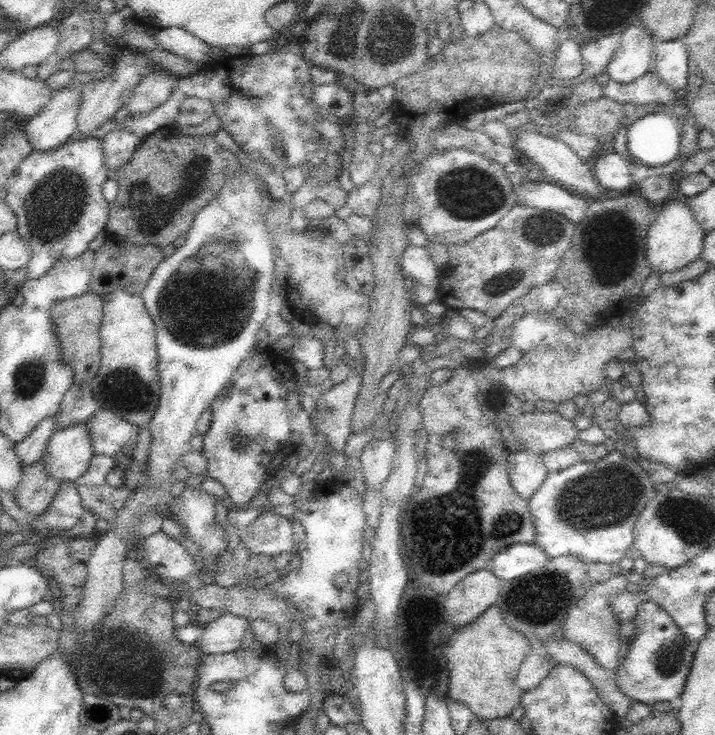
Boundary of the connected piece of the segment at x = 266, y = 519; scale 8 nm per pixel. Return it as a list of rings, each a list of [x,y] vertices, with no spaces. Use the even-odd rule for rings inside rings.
[[[267,511],[255,518],[250,524],[244,547],[251,554],[266,554],[276,557],[278,554],[294,553],[293,522],[286,517]]]

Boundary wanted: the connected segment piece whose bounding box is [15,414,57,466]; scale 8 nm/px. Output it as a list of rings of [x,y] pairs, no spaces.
[[[57,414],[44,418],[24,440],[15,443],[17,459],[22,463],[22,466],[32,464],[32,462],[42,458],[52,433],[57,429],[56,421]]]

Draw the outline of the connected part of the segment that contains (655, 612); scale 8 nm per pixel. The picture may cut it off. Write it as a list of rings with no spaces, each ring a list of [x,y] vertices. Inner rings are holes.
[[[641,601],[635,616],[635,635],[629,642],[628,656],[616,673],[616,687],[633,701],[650,705],[654,702],[670,702],[673,708],[680,706],[680,693],[690,671],[696,645],[684,640],[682,631],[674,619],[658,603]]]

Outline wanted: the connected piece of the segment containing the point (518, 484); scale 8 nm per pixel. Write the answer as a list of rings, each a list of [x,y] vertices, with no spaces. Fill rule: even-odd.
[[[514,449],[507,459],[507,473],[513,489],[518,496],[529,500],[550,473],[543,463],[542,455]]]

